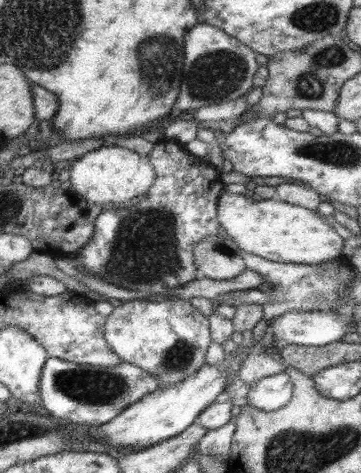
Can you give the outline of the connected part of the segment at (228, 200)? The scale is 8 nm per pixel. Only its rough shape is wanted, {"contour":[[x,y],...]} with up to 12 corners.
{"contour":[[219,198],[220,228],[273,262],[316,265],[345,239],[315,210]]}

